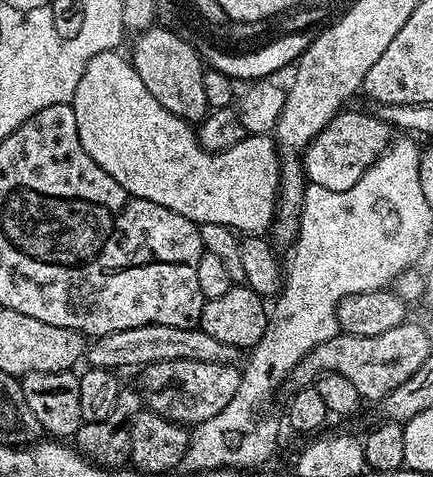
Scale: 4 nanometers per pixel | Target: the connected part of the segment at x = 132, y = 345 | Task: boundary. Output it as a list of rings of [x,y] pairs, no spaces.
[[[148,324],[147,326],[131,326],[131,330],[115,330],[111,334],[103,334],[90,339],[85,349],[84,359],[87,361],[88,367],[91,368],[110,370],[137,368],[136,370],[143,370],[148,364],[155,362],[179,362],[180,360],[211,362],[212,364],[237,364],[242,356],[242,349],[227,346],[227,342],[218,342],[199,326],[180,328],[179,326]]]

